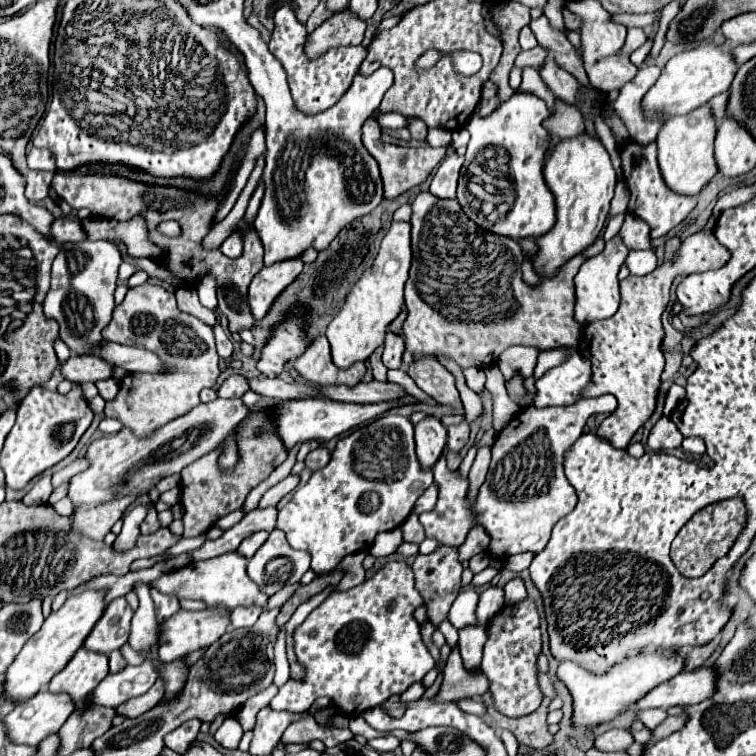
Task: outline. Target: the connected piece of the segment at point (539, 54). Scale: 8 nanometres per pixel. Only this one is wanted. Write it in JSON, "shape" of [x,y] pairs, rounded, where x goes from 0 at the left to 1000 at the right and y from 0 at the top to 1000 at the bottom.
{"shape":[[[710,60],[708,65],[702,65],[702,67],[689,67],[689,70],[684,73],[681,89],[705,89],[705,91],[713,94],[713,89],[716,89],[718,81],[721,81],[721,75],[724,75],[724,67]]]}

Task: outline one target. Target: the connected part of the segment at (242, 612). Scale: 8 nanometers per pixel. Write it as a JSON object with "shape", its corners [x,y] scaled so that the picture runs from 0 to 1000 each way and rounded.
{"shape":[[[332,800],[332,803],[313,803],[311,808],[306,808],[306,829],[308,832],[313,832],[313,829],[332,829],[337,821],[340,821],[340,816],[345,813],[345,803],[337,803],[337,800]]]}

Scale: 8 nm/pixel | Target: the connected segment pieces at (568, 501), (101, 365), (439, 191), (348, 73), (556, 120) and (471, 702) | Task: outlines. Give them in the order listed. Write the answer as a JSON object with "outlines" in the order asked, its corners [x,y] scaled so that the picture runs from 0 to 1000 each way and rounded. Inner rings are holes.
{"outlines":[[[[795,522],[784,528],[769,528],[753,538],[692,541],[660,573],[660,583],[652,589],[652,610],[647,615],[644,634],[636,642],[628,663],[618,660],[620,634],[610,631],[604,623],[591,620],[589,602],[593,595],[589,593],[586,604],[573,618],[575,642],[581,647],[578,671],[575,676],[554,681],[562,708],[581,713],[586,721],[607,724],[623,697],[636,694],[649,710],[644,729],[652,739],[668,742],[684,731],[718,729],[726,718],[731,694],[745,681],[755,679],[763,665],[761,647],[753,642],[745,626],[745,597],[750,597],[750,591],[763,583],[782,549],[808,549],[813,538],[816,528],[811,522]]],[[[94,470],[83,483],[81,491],[89,504],[97,507],[112,507],[112,504],[136,504],[149,499],[149,483],[144,483],[139,475],[131,475],[128,470]]],[[[594,200],[573,231],[567,255],[581,263],[602,263],[610,218],[612,218],[612,208],[604,205],[602,200]]],[[[380,8],[368,11],[361,25],[364,36],[358,54],[356,54],[356,67],[372,81],[372,86],[380,94],[380,104],[382,104],[382,115],[385,115],[390,139],[401,149],[411,149],[411,152],[430,147],[433,142],[440,142],[454,128],[459,115],[464,115],[472,91],[475,91],[480,78],[484,77],[483,62],[480,60],[440,62],[433,70],[411,78],[403,70],[403,57],[406,57],[409,44],[406,44],[403,33],[390,25],[385,11]]],[[[737,131],[737,147],[724,157],[721,168],[742,184],[766,181],[774,176],[774,160],[766,144],[761,139],[747,139],[739,131]]],[[[610,925],[604,933],[607,933],[607,935],[610,935],[610,940],[615,940],[615,943],[639,946],[642,952],[647,952],[643,947],[644,937],[636,927],[628,927],[628,925]]]]}

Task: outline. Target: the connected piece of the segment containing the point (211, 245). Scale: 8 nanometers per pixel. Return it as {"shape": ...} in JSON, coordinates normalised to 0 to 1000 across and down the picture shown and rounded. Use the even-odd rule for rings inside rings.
{"shape":[[[348,202],[339,213],[339,218],[336,225],[333,226],[325,246],[317,255],[313,269],[311,269],[311,274],[306,276],[306,282],[292,292],[292,295],[287,295],[274,311],[271,311],[271,316],[269,316],[269,321],[266,321],[266,327],[269,329],[287,329],[316,298],[319,298],[319,290],[321,290],[321,284],[324,284],[324,276],[328,274],[329,263],[332,263],[332,258],[341,241],[345,237],[345,231],[348,224],[351,221],[351,202]]]}

